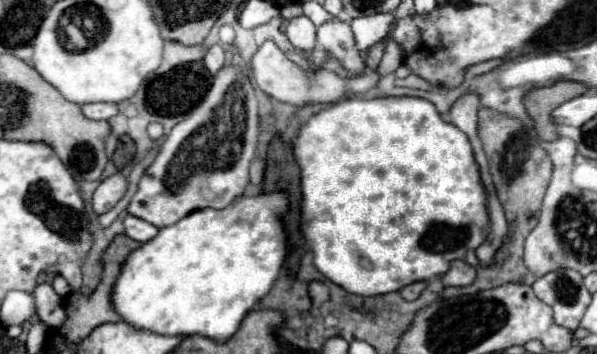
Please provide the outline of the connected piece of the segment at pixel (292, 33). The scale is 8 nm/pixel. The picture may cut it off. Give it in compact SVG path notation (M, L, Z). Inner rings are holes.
M296 16L286 26L286 36L298 50L314 50L316 48L316 26L306 16Z

